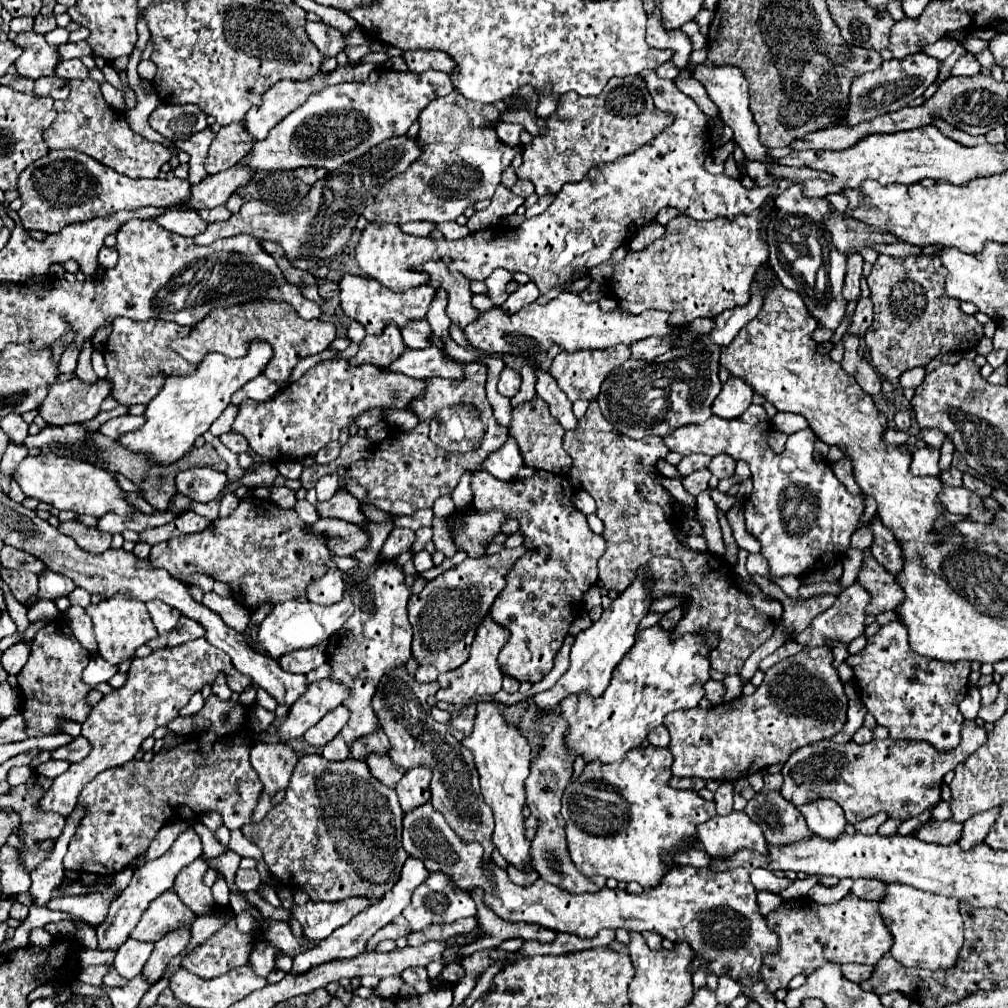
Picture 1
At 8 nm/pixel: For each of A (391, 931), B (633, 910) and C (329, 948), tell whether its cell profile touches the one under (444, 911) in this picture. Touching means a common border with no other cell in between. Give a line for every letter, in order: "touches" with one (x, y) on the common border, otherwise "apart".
A: touches (407, 921)
B: touches (452, 881)
C: touches (413, 891)

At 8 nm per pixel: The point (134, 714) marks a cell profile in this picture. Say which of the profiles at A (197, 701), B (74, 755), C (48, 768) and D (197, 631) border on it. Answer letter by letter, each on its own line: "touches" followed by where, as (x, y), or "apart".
A: touches (187, 702)
B: touches (87, 753)
C: touches (62, 772)
D: touches (178, 645)

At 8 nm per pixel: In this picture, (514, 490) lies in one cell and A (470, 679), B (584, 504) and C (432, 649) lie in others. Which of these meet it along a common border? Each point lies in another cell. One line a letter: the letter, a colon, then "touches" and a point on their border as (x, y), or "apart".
A: touches (504, 644)
B: touches (575, 505)
C: touches (507, 574)

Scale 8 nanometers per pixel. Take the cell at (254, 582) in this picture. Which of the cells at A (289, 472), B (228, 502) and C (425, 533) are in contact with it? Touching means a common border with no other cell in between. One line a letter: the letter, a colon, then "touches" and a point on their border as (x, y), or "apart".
A: apart
B: touches (232, 512)
C: apart

